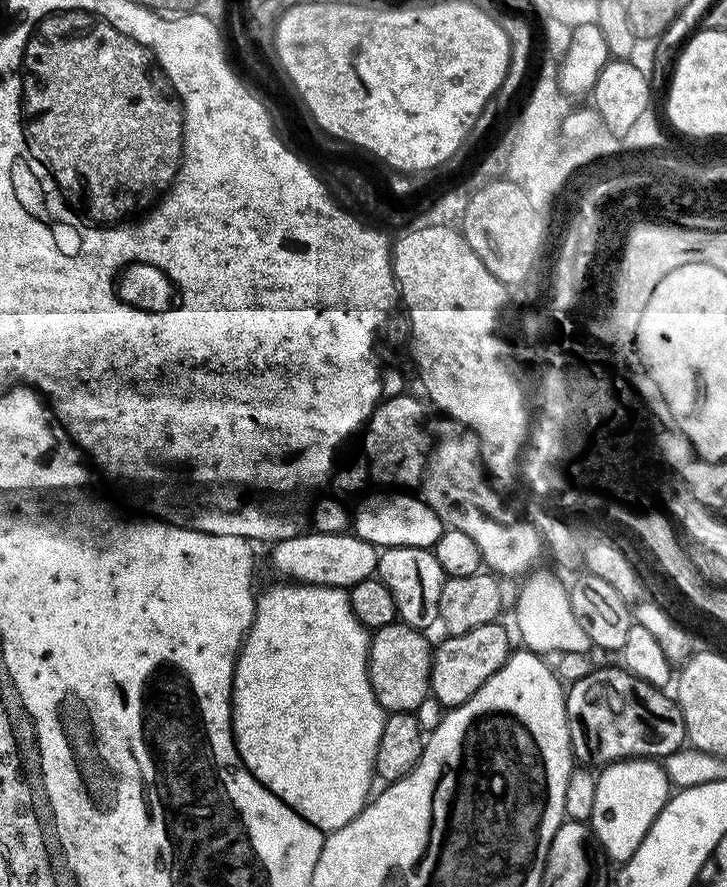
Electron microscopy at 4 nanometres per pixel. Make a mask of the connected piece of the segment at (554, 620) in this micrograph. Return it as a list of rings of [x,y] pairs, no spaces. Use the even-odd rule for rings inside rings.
[[[536,570],[523,581],[516,596],[516,628],[524,639],[523,647],[537,654],[559,654],[562,652],[588,652],[589,638],[579,626],[570,606],[566,584],[555,576],[557,573]]]

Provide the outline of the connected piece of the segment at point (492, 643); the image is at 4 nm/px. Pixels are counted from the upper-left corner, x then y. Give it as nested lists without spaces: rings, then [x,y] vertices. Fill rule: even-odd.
[[[500,622],[477,626],[466,634],[445,635],[443,639],[440,645],[437,643],[432,649],[432,669],[428,674],[428,686],[431,699],[436,699],[444,710],[465,704],[504,665],[514,648],[508,641],[507,630]]]

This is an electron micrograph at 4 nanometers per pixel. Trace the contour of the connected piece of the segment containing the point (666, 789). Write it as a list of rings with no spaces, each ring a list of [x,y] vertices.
[[[655,759],[616,760],[599,769],[594,786],[594,810],[590,821],[590,832],[604,852],[620,866],[642,846],[652,823],[658,818],[670,799],[670,785],[664,769]]]

